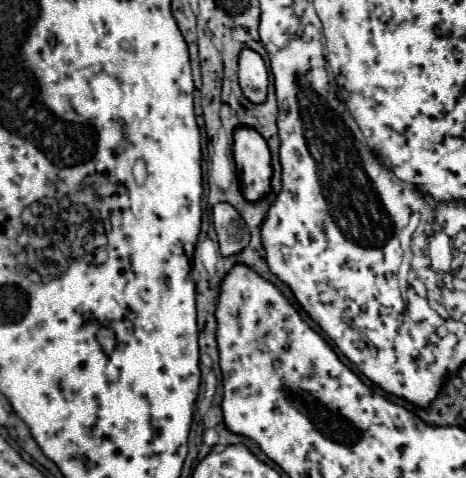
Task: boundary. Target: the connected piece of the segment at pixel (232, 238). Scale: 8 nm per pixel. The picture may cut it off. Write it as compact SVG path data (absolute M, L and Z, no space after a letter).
M217 203L213 209L213 223L219 237L219 251L223 257L241 253L249 245L251 233L245 221L229 203Z

